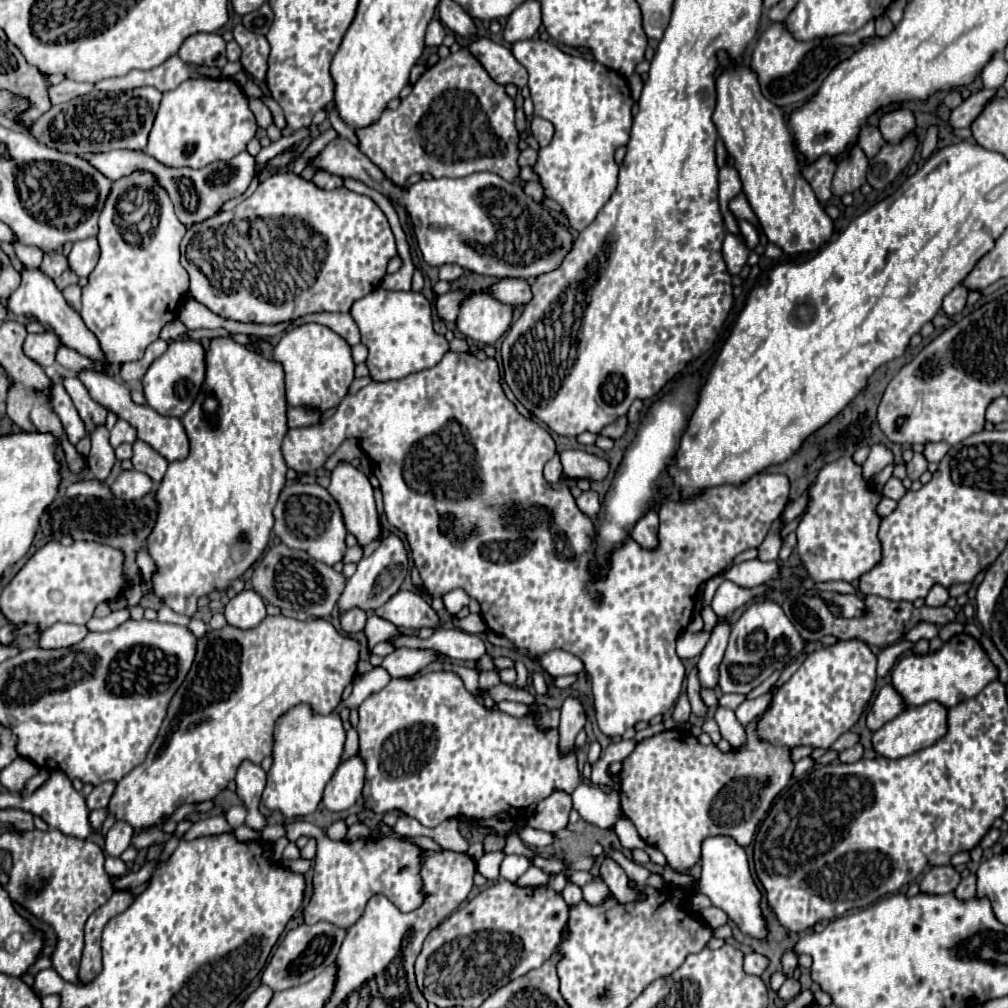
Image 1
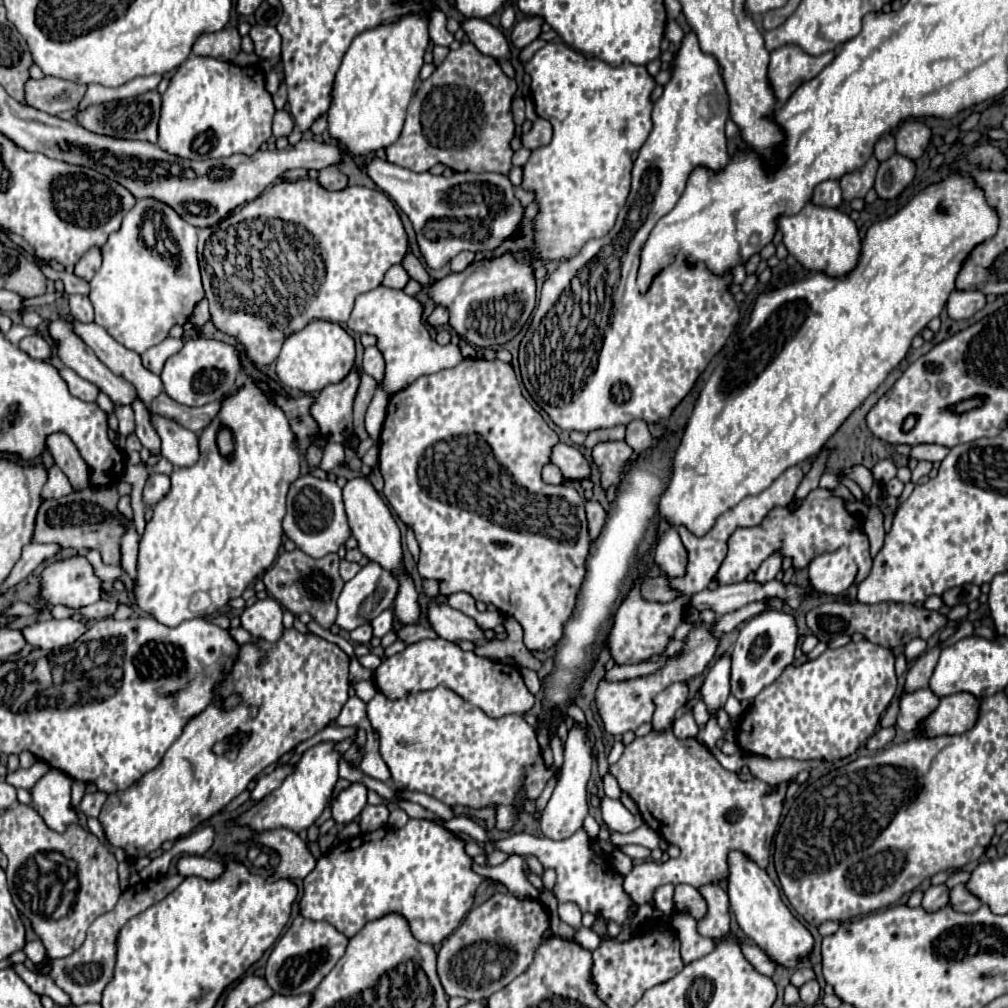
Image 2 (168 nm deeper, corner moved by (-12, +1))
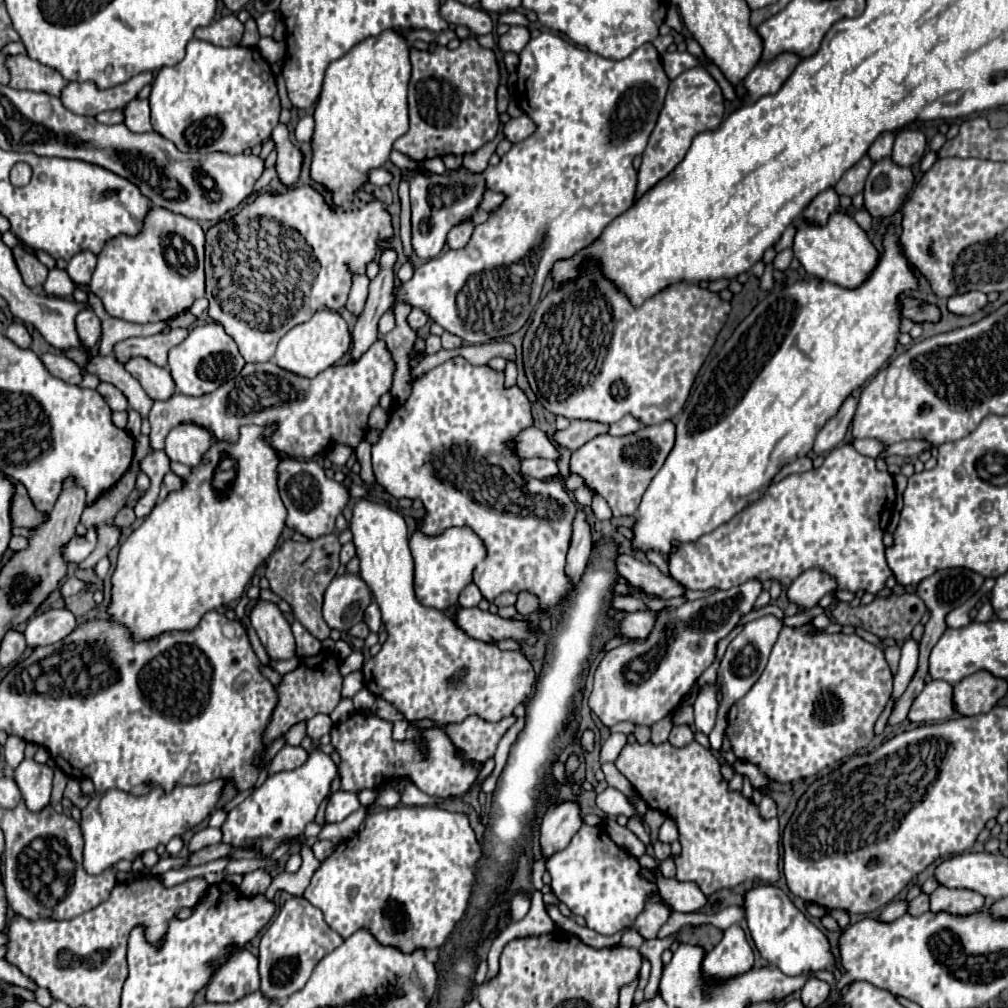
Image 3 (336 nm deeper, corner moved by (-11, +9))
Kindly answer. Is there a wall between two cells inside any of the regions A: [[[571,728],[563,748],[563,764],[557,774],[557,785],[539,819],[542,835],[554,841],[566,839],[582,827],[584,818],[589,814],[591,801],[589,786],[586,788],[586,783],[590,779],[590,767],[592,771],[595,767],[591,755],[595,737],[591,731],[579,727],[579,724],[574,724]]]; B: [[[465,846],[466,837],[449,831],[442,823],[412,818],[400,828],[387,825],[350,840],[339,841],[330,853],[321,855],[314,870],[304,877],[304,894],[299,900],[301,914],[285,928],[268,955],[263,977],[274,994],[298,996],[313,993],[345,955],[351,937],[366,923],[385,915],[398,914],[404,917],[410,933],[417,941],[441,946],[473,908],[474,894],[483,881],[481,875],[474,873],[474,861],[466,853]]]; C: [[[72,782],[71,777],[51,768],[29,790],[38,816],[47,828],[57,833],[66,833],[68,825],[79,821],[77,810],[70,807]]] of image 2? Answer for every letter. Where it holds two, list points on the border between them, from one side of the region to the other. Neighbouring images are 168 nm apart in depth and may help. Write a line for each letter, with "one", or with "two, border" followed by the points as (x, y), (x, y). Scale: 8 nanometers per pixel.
A: one
B: two, border (301, 914), (312, 920), (325, 920), (329, 922), (349, 939)
C: one

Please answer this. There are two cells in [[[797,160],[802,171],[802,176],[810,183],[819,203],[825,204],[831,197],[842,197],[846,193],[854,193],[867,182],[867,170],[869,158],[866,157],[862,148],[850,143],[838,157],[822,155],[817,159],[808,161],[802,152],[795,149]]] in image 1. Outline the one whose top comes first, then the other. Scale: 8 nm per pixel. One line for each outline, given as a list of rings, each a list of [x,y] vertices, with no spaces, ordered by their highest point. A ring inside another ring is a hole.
[[[855,143],[848,144],[846,149],[844,149],[838,157],[822,155],[811,161],[808,161],[802,152],[795,149],[802,176],[810,183],[810,187],[819,203],[825,204],[833,197],[831,184],[838,163],[840,163],[841,160],[844,160],[844,158],[847,158],[854,146]]]
[[[855,145],[847,158],[838,163],[831,189],[833,197],[842,197],[846,193],[854,193],[867,182],[869,158],[862,148]]]

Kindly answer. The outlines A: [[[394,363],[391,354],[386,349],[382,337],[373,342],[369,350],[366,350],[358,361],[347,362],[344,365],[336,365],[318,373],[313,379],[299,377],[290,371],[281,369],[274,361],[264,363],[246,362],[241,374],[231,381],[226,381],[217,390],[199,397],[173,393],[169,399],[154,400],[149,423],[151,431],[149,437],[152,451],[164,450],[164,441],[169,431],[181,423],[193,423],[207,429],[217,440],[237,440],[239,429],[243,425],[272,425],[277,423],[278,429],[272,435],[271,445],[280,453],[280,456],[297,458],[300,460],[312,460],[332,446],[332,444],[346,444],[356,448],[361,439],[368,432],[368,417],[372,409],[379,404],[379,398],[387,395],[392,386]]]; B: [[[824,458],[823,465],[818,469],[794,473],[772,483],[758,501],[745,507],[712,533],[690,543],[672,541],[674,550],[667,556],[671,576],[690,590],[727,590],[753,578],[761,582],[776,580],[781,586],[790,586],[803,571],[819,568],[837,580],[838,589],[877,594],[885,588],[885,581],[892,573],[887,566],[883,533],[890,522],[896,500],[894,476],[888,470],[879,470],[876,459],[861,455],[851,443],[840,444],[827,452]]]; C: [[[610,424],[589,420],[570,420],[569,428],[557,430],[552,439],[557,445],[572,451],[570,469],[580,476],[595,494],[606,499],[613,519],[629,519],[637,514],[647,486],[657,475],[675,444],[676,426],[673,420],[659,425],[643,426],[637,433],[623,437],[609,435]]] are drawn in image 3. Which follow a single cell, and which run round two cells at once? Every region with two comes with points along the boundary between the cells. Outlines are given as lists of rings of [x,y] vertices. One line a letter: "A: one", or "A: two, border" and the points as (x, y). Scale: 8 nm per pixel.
A: one
B: one
C: two, border (607, 434), (597, 434), (572, 452)

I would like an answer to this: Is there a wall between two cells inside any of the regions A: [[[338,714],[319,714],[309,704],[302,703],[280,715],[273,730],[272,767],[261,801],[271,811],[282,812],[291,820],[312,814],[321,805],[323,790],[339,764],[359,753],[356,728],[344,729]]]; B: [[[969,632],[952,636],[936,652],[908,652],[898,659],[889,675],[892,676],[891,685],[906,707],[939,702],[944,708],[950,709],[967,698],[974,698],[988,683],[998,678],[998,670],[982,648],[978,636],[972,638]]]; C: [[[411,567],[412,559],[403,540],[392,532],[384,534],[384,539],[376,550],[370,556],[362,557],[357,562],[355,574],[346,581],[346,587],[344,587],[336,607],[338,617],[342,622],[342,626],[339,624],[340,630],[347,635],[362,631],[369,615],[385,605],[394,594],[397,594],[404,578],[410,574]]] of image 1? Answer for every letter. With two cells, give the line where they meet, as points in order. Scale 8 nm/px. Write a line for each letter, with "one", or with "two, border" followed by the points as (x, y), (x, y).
A: two, border (347, 731), (343, 742), (341, 761)
B: one
C: two, border (339, 614), (354, 606), (365, 610), (369, 614)

